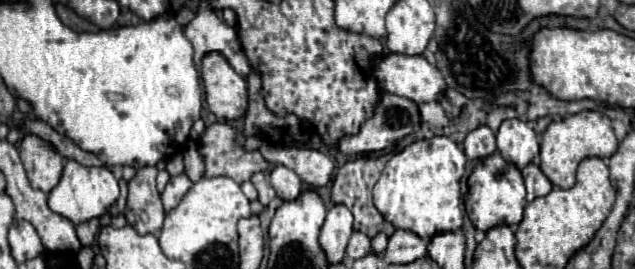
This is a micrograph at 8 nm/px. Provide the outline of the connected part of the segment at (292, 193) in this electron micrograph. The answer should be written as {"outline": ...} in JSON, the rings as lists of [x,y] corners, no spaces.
{"outline":[[[274,166],[270,172],[270,182],[282,200],[296,200],[302,192],[302,182],[298,174],[286,166]]]}

